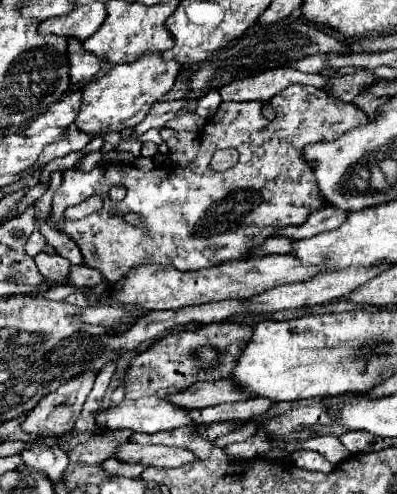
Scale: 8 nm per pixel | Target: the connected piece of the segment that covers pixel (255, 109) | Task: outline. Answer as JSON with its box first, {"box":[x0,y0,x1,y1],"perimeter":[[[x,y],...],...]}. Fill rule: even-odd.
{"box":[51,84,369,282],"perimeter":[[[301,84],[287,86],[285,90],[281,90],[279,94],[275,94],[275,96],[271,98],[271,106],[273,106],[273,110],[275,110],[275,118],[273,118],[273,120],[267,120],[267,118],[261,114],[263,104],[261,104],[259,100],[255,100],[255,102],[221,102],[221,106],[217,108],[217,112],[207,120],[207,124],[205,124],[205,128],[203,128],[203,134],[201,134],[201,148],[199,148],[197,158],[195,158],[191,164],[187,164],[187,166],[153,168],[153,170],[149,170],[149,172],[143,172],[143,170],[139,170],[139,168],[133,166],[133,164],[99,164],[99,166],[93,168],[91,172],[65,170],[65,172],[63,172],[63,182],[61,182],[59,190],[53,194],[51,218],[57,220],[57,222],[63,222],[63,232],[65,232],[69,238],[73,238],[73,240],[77,242],[77,246],[79,246],[83,258],[85,258],[85,264],[91,266],[91,268],[97,268],[101,274],[105,274],[105,280],[107,280],[107,282],[117,282],[117,280],[119,280],[123,274],[127,274],[133,266],[141,266],[141,264],[165,264],[165,266],[175,266],[177,270],[199,270],[199,268],[207,268],[207,266],[217,266],[217,264],[227,262],[227,260],[245,258],[247,252],[249,252],[255,244],[261,244],[265,238],[273,236],[279,228],[283,228],[283,226],[297,226],[297,224],[301,224],[311,212],[315,212],[315,210],[319,210],[319,208],[325,206],[325,202],[323,202],[323,198],[321,198],[321,194],[319,194],[319,190],[317,190],[317,184],[315,184],[315,178],[313,178],[313,170],[309,170],[309,166],[305,166],[305,162],[301,162],[301,150],[303,150],[303,146],[305,146],[305,144],[313,144],[313,142],[323,142],[323,140],[335,140],[335,138],[339,138],[341,134],[345,134],[347,130],[351,130],[351,128],[355,128],[355,126],[361,126],[363,122],[369,120],[369,118],[365,116],[365,112],[361,112],[359,108],[355,110],[355,106],[353,106],[351,102],[341,102],[341,100],[329,98],[323,90],[313,88],[313,86],[301,86]],[[219,148],[235,148],[235,150],[241,152],[239,162],[237,162],[233,168],[225,170],[225,172],[217,172],[217,170],[213,170],[213,168],[209,166],[209,162],[211,162],[215,150],[219,150]],[[111,184],[123,184],[123,186],[127,188],[127,196],[125,196],[123,202],[115,204],[115,202],[111,202],[111,200],[105,200],[105,194],[109,192],[109,186],[111,186]],[[93,194],[101,196],[101,200],[103,200],[103,208],[101,208],[99,212],[89,214],[89,216],[85,216],[85,218],[81,218],[81,220],[65,220],[65,218],[63,218],[63,212],[65,212],[69,206],[81,204],[83,200],[87,200],[87,198],[93,196]],[[127,212],[137,212],[137,214],[141,214],[141,216],[147,220],[147,232],[143,232],[141,228],[129,226],[129,224],[123,220],[123,214],[127,214]]]}

